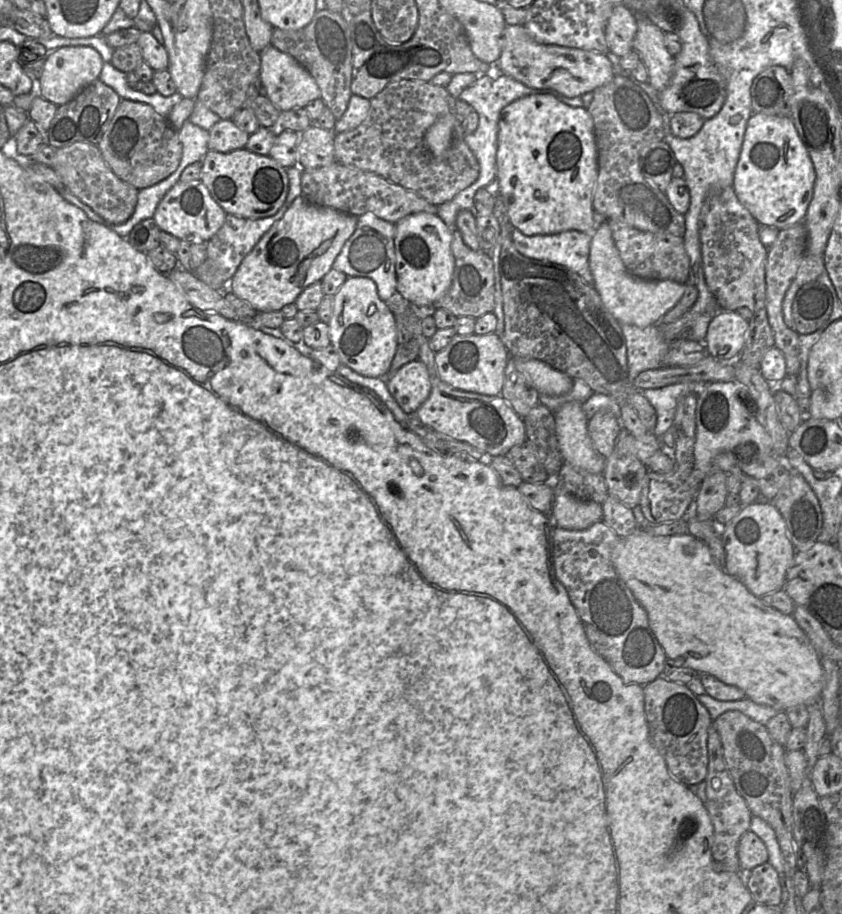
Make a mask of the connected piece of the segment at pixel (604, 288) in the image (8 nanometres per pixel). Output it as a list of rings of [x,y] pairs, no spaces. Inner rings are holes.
[[[598,219],[589,247],[589,269],[593,287],[603,304],[620,324],[645,328],[657,324],[683,297],[686,285],[671,280],[643,280],[632,275],[624,266],[612,239],[609,225]]]

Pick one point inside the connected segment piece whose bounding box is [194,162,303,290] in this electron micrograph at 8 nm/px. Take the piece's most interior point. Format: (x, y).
(237, 237)

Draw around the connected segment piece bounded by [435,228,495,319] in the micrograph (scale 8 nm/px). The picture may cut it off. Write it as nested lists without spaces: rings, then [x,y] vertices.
[[[456,228],[453,229],[451,250],[454,257],[452,282],[447,292],[435,303],[436,309],[442,307],[456,317],[470,316],[475,319],[485,313],[493,312],[495,305],[494,274],[489,252],[470,249],[465,245],[460,232]]]

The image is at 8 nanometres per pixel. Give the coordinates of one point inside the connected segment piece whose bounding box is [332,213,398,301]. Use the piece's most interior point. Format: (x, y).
(370, 252)

